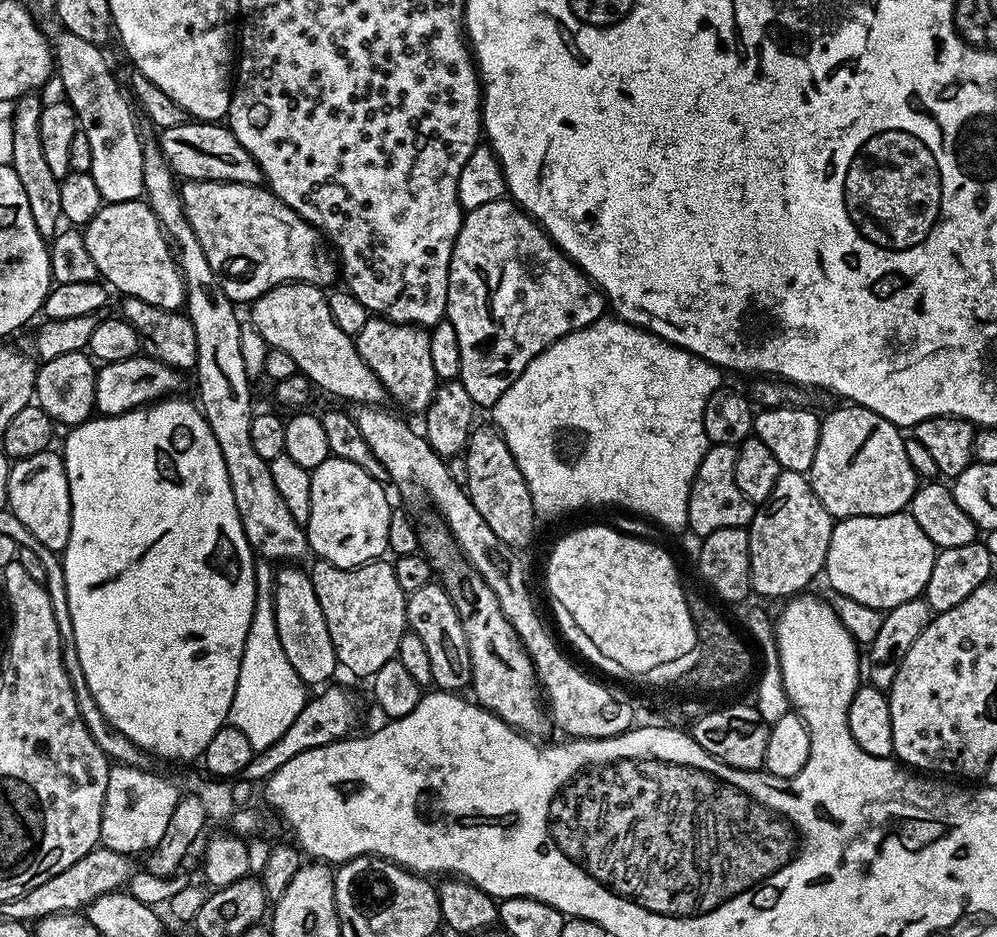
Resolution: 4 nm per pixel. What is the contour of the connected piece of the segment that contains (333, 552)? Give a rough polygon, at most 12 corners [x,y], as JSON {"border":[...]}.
{"border":[[362,466],[311,469],[308,546],[356,568],[388,552],[393,505]]}

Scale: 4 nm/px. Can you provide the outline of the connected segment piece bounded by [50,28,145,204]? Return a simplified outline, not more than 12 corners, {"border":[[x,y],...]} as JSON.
{"border":[[59,29],[63,97],[105,203],[141,199],[143,139],[103,54]]}

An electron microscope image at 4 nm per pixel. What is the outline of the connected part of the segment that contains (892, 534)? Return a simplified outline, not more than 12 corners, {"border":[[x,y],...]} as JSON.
{"border":[[907,511],[832,525],[827,587],[881,610],[923,597],[936,545]]}

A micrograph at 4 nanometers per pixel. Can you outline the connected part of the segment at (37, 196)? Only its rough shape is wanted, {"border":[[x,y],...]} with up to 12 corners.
{"border":[[39,95],[12,106],[12,169],[38,234],[62,228],[62,190],[42,151]]}

